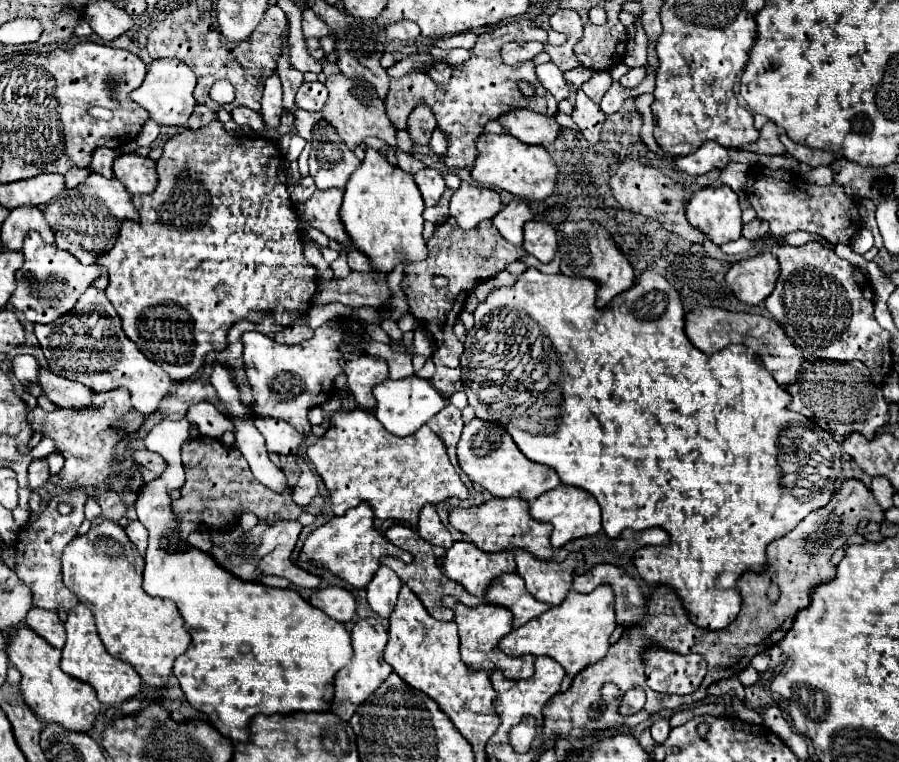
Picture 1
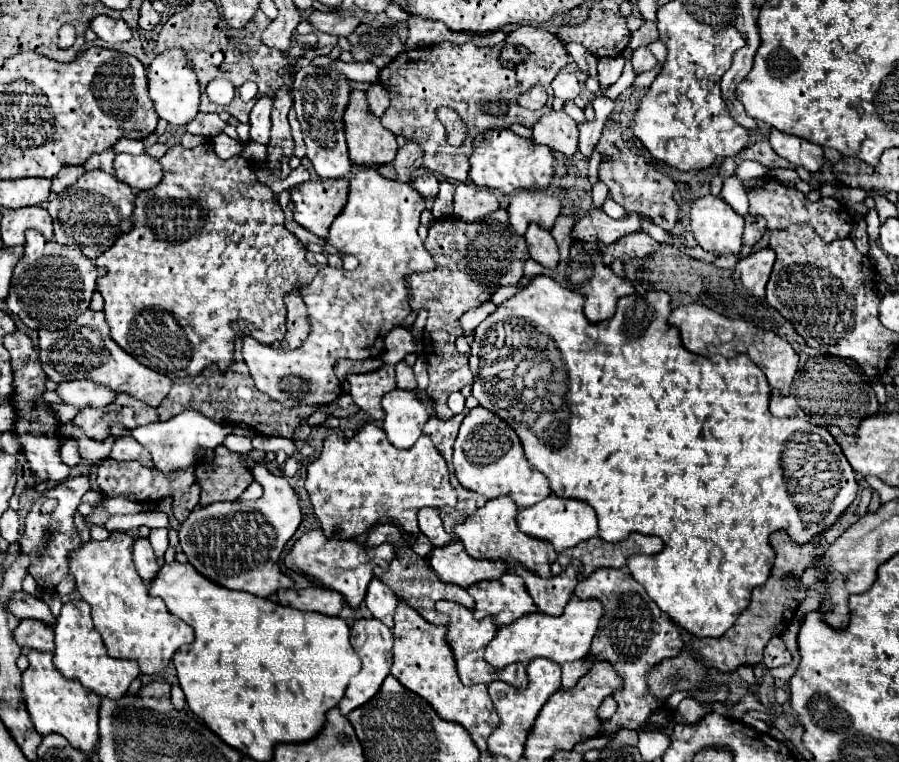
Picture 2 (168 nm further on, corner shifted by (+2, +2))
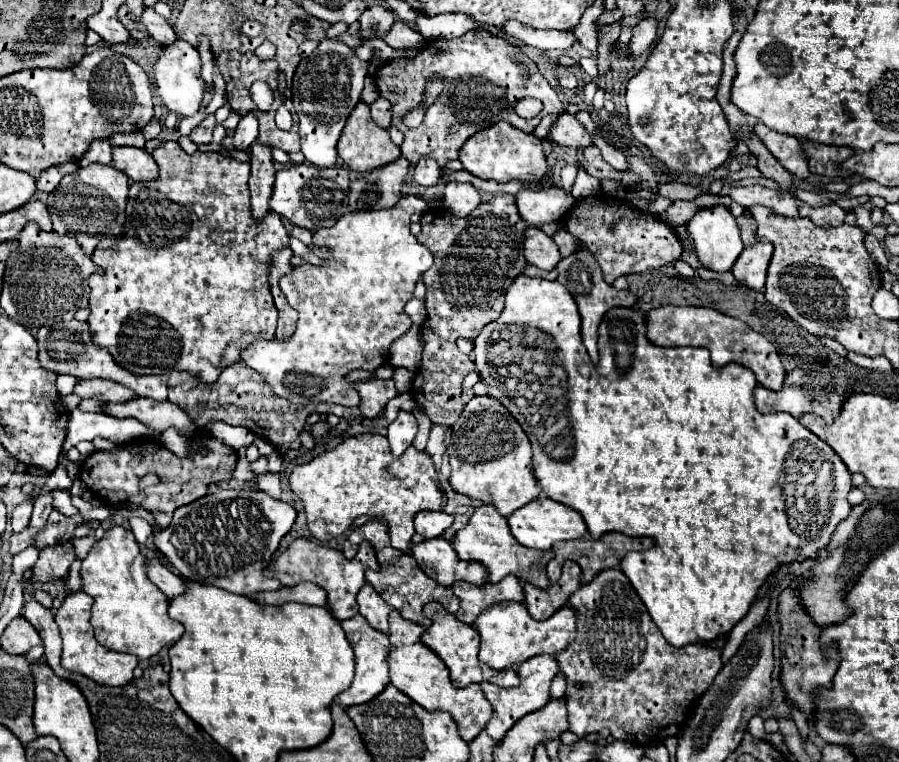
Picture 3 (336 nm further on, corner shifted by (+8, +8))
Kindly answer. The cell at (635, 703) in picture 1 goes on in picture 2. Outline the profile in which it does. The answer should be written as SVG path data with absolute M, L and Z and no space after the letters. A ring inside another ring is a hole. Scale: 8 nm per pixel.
M597 569L575 587L575 597L601 601L605 613L593 639L589 657L593 657L595 661L609 661L613 669L617 669L617 675L623 677L623 689L617 689L613 693L617 701L617 711L611 719L603 721L601 735L613 735L619 729L637 731L647 725L649 717L657 709L665 709L665 705L659 703L655 695L651 695L647 687L647 673L663 659L673 659L683 651L683 635L667 617L667 613L663 613L657 603L649 599L645 589L621 569Z

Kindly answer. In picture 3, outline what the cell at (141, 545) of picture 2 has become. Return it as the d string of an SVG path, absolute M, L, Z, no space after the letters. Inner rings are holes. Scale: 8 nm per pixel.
M155 557L147 559L145 569L147 569L147 577L151 579L151 583L155 583L167 595L167 599L171 599L171 597L179 595L179 591L183 591L181 577L171 573L159 559L155 559Z

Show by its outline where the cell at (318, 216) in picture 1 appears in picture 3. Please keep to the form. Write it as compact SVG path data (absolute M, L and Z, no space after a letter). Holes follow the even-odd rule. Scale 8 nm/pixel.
M301 163L289 169L277 171L269 207L277 211L281 217L285 217L287 221L291 221L293 225L315 231L321 227L335 225L337 219L349 211L347 191L349 191L349 171L347 169L343 167L319 169L309 163Z

